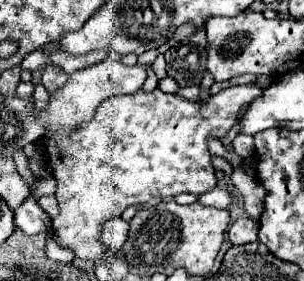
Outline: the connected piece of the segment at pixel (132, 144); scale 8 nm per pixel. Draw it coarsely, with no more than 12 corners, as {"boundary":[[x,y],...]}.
{"boundary":[[161,89],[45,125],[51,237],[103,255],[129,205],[217,185],[207,137],[263,91]]}

